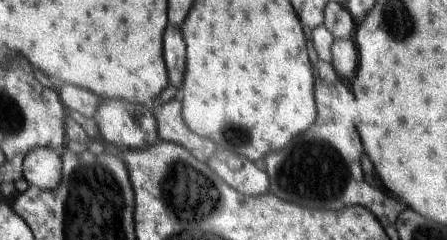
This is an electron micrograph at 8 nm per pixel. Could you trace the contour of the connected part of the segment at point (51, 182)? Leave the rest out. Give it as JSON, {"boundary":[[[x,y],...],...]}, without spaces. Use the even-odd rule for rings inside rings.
{"boundary":[[[38,147],[26,156],[24,179],[29,186],[51,190],[61,183],[61,155],[46,147]]]}

